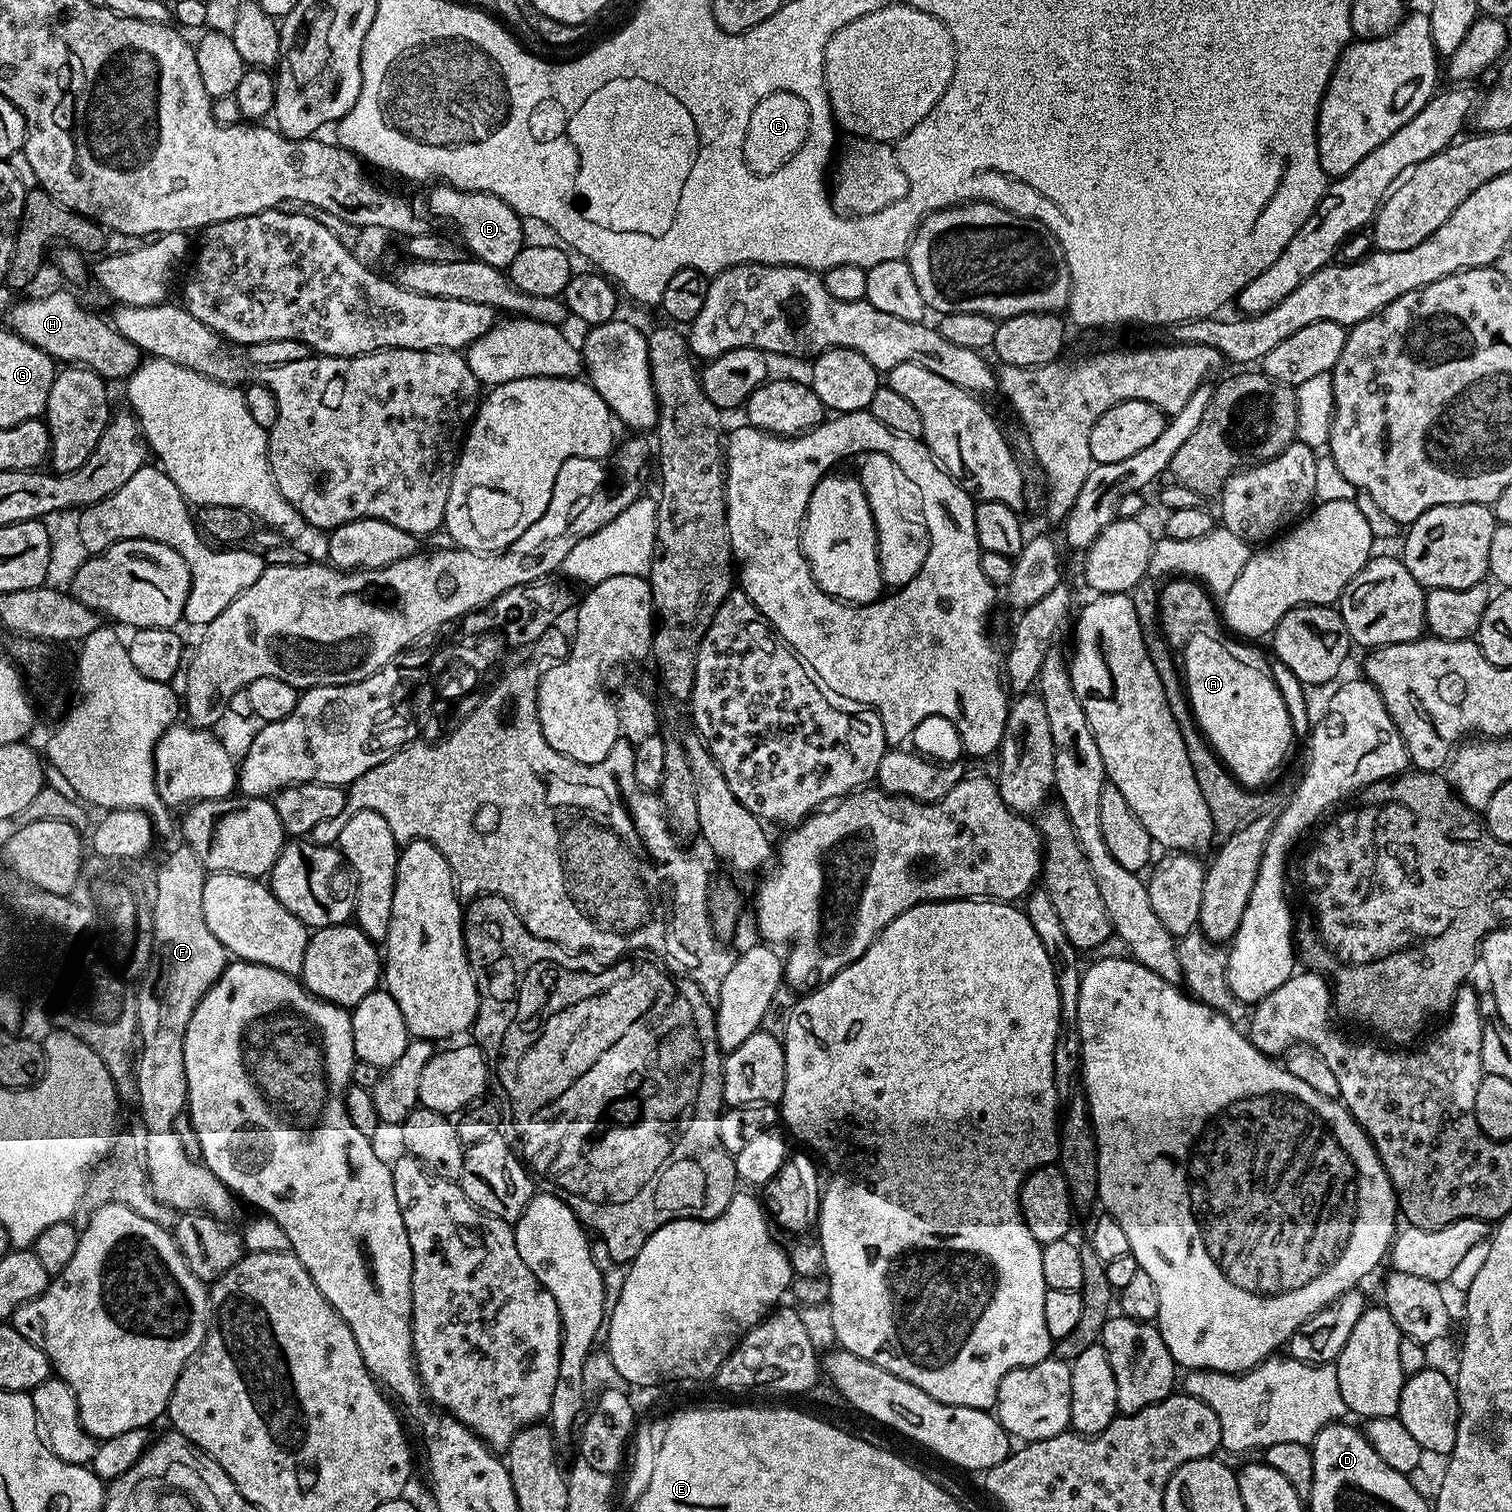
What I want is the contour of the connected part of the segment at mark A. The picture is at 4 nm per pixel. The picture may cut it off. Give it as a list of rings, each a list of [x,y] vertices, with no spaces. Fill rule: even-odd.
[[[1194,634],[1194,638],[1190,638],[1190,642],[1182,650],[1182,679],[1200,731],[1237,781],[1249,789],[1256,790],[1259,789],[1259,784],[1266,783],[1279,770],[1288,747],[1294,742],[1291,718],[1271,675],[1265,669],[1263,672],[1262,669],[1239,660],[1226,645],[1224,640],[1215,640],[1206,634]]]

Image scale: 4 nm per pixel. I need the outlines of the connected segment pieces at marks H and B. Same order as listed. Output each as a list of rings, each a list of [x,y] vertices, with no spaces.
[[[48,292],[33,300],[17,299],[6,313],[7,327],[26,342],[38,346],[57,362],[71,362],[73,365],[89,368],[104,377],[105,381],[123,381],[142,363],[140,349],[122,338],[111,323],[100,316],[87,312],[68,292]]]
[[[443,182],[435,186],[437,188],[428,192],[428,204],[446,223],[453,224],[460,231],[458,236],[465,249],[475,259],[495,268],[506,270],[511,266],[514,258],[518,258],[518,254],[526,246],[525,221],[522,217],[493,192],[464,192],[453,184]]]

